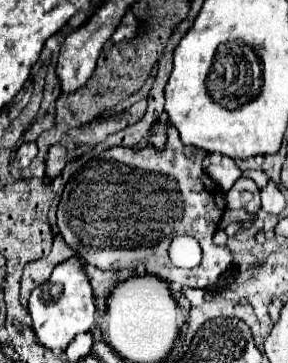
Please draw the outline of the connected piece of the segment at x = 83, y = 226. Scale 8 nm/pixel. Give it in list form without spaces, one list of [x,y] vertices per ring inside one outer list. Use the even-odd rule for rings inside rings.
[[[169,121],[165,123],[165,127],[167,143],[163,149],[155,149],[151,143],[141,151],[113,147],[85,163],[85,167],[81,167],[63,189],[61,203],[57,209],[57,225],[67,245],[81,259],[99,269],[117,271],[137,269],[137,265],[143,265],[149,275],[155,275],[167,283],[181,283],[193,289],[203,289],[207,285],[213,285],[233,261],[233,255],[227,247],[217,247],[211,241],[225,211],[225,191],[201,167],[207,151],[183,145],[175,125],[171,125]],[[179,235],[195,237],[203,249],[203,261],[193,269],[179,269],[169,259],[171,239]]]

